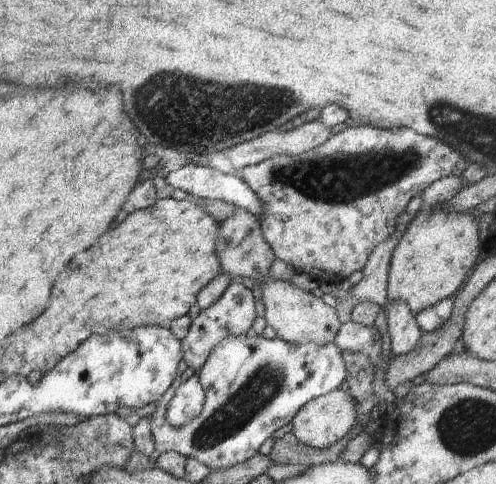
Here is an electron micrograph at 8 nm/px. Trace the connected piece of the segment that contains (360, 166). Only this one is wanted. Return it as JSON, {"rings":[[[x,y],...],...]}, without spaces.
{"rings":[[[372,126],[348,127],[343,131],[332,135],[322,146],[303,152],[296,156],[276,155],[268,160],[259,162],[246,169],[240,171],[241,179],[246,183],[246,186],[260,198],[260,202],[264,204],[264,216],[258,218],[262,229],[262,236],[266,240],[266,244],[270,246],[270,250],[274,253],[275,258],[286,262],[293,266],[296,272],[306,272],[312,275],[318,282],[330,282],[340,285],[341,282],[348,279],[351,274],[356,271],[361,271],[366,264],[372,252],[378,248],[379,244],[386,242],[386,238],[392,238],[392,234],[399,230],[398,220],[406,210],[406,205],[414,196],[418,196],[424,192],[430,184],[447,176],[459,176],[469,165],[469,160],[466,160],[460,152],[456,152],[452,146],[448,146],[446,142],[438,140],[433,136],[421,135],[414,132],[410,128],[374,128]]]}

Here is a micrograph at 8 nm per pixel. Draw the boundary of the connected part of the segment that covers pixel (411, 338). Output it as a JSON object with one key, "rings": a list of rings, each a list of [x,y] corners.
{"rings":[[[390,302],[381,309],[387,316],[387,329],[390,333],[391,352],[402,355],[410,352],[418,344],[423,332],[416,324],[415,314],[408,308],[406,302]]]}

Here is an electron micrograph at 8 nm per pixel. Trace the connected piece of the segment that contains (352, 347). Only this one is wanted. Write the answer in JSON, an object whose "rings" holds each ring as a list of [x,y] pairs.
{"rings":[[[354,321],[339,325],[339,331],[333,340],[338,350],[344,352],[362,353],[368,352],[374,340],[378,338],[375,328],[365,327]]]}

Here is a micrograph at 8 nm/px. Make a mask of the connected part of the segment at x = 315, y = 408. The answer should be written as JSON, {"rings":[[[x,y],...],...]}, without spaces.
{"rings":[[[334,389],[317,396],[304,404],[293,419],[294,428],[291,431],[297,442],[314,449],[326,449],[338,443],[354,427],[357,411],[356,400],[342,389]]]}

